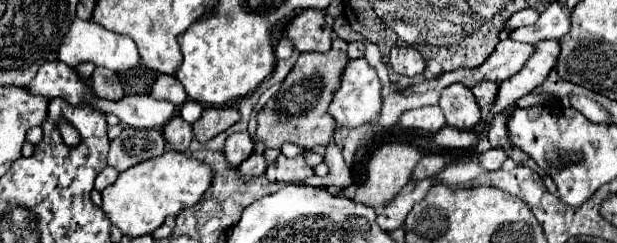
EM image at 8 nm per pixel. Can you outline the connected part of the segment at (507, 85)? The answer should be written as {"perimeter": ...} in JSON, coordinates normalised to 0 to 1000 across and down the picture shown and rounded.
{"perimeter":[[[883,160],[883,169],[867,177],[867,210],[851,251],[848,284],[812,342],[806,407],[802,407],[802,440],[789,481],[789,514],[793,514],[796,473],[818,457],[818,440],[831,440],[841,399],[867,374],[887,325],[893,284],[903,267],[906,210],[909,193],[903,160]]]}

